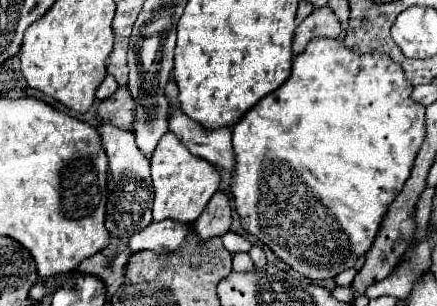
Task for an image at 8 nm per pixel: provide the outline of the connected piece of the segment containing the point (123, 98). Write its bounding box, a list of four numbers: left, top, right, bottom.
[99,87,137,129]

